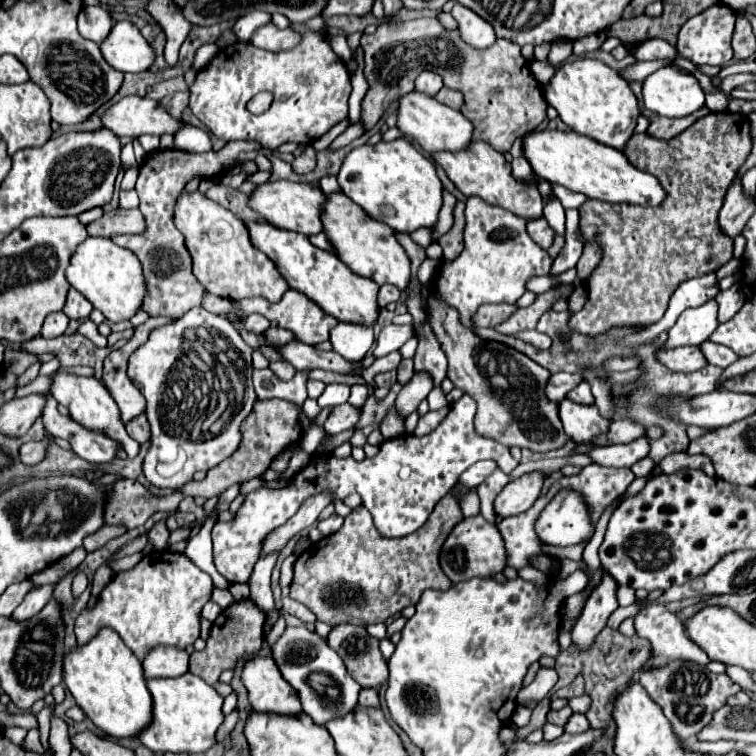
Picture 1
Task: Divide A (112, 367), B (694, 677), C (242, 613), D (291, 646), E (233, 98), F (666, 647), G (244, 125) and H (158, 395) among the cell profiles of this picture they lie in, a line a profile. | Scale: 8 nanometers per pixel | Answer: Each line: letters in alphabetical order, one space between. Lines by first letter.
A
B
C
D
E G
F
H

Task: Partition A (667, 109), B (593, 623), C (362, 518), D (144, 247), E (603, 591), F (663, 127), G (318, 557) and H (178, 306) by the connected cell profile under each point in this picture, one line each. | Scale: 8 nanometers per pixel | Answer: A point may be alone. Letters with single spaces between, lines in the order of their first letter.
A
B E
C G
D H
F

